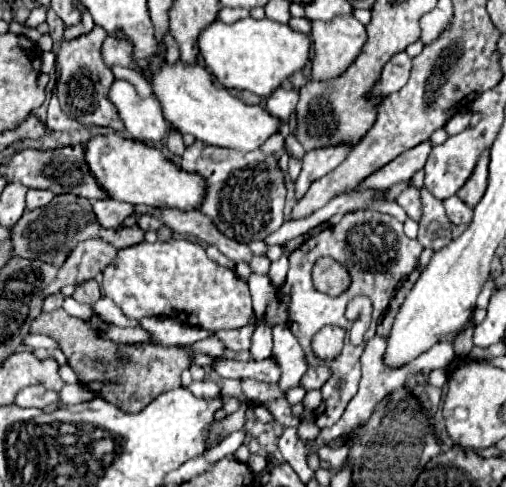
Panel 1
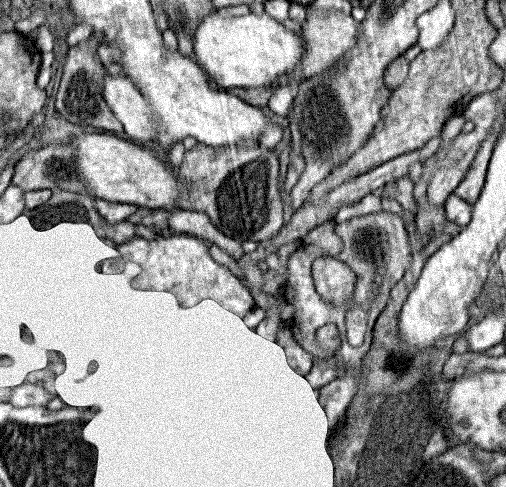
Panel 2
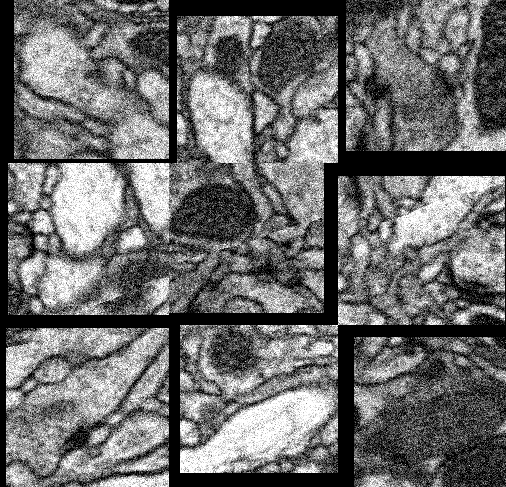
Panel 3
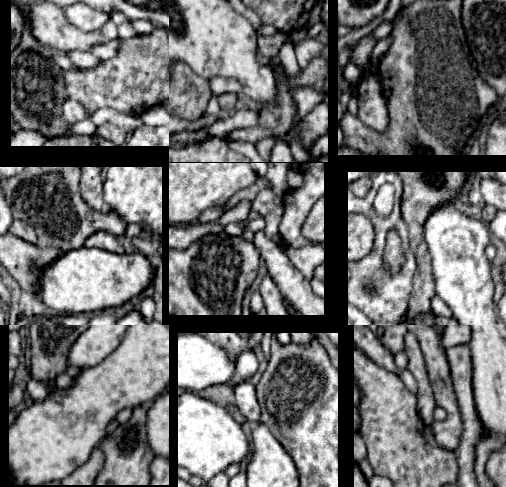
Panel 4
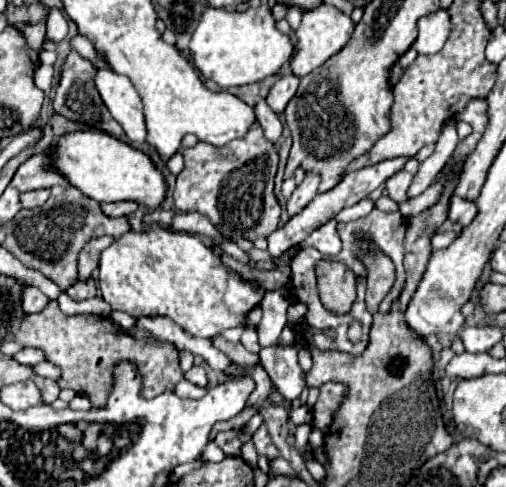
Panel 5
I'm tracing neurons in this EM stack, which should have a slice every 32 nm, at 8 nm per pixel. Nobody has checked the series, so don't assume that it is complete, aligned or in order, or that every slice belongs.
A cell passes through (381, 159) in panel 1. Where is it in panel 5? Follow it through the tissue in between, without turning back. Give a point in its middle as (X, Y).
(437, 87)

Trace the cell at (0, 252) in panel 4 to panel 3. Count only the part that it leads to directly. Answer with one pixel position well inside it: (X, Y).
(228, 51)

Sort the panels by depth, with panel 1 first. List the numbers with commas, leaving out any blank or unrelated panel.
1, 3, 2, 4, 5

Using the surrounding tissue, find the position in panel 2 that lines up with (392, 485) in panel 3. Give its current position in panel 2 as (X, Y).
(458, 413)

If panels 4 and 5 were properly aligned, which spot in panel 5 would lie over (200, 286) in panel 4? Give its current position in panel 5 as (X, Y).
(231, 182)

